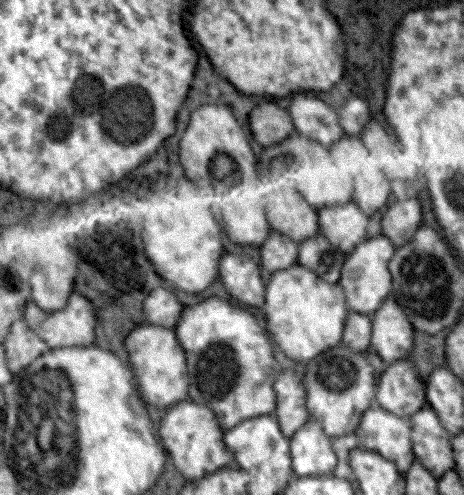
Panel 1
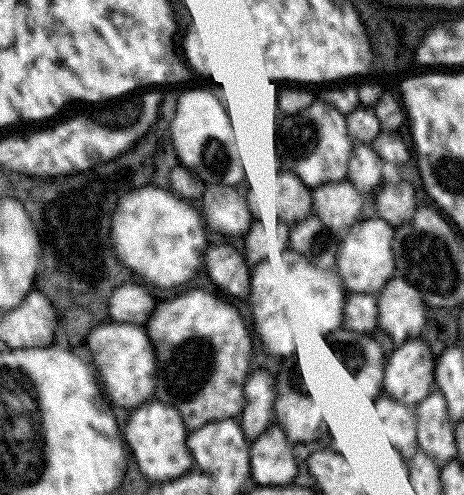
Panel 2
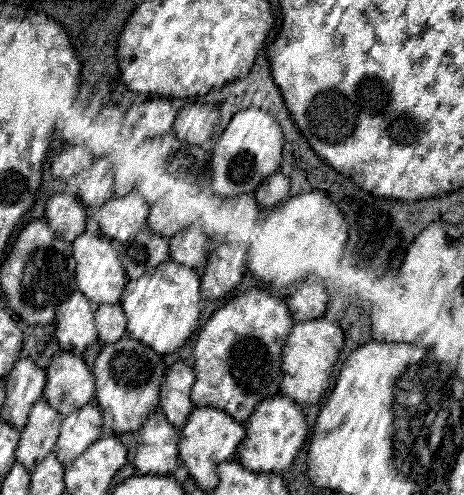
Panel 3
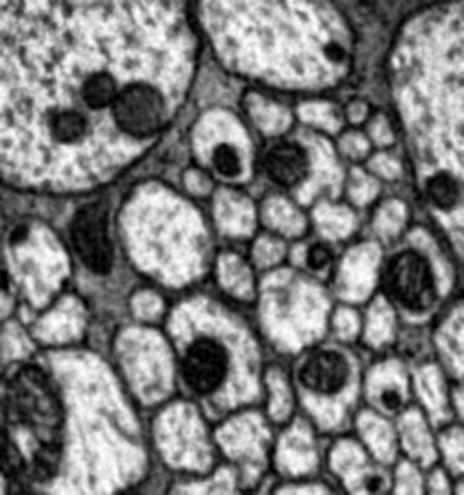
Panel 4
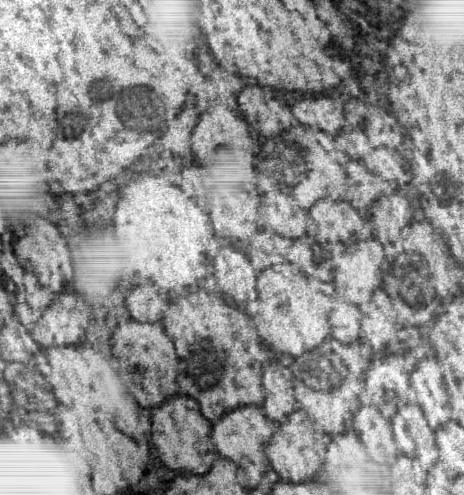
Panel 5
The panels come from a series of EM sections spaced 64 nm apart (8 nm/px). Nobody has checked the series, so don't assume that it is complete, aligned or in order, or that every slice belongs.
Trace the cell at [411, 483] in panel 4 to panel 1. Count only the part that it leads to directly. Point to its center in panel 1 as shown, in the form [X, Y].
[422, 491]

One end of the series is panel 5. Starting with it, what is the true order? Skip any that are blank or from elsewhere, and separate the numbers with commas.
5, 4, 3, 2, 1

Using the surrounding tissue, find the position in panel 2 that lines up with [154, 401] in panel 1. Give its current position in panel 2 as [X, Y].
[120, 402]

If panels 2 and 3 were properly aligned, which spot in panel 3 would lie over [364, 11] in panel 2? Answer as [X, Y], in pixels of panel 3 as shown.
[127, 5]

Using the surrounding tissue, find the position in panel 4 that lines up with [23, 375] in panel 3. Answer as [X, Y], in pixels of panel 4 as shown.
[433, 379]

